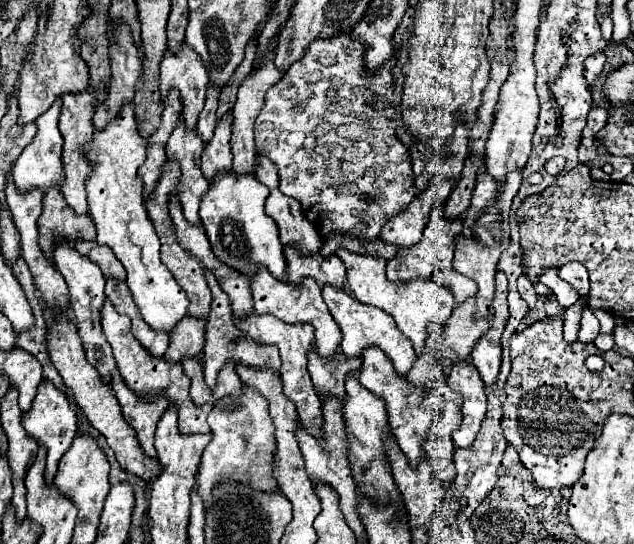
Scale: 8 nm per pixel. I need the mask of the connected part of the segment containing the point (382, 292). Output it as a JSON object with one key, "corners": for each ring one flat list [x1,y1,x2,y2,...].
{"corners":[[339,249,335,255,343,261,343,265,347,269,347,285,355,293,355,297,361,303,375,305,375,307,383,309,385,313,389,313,395,319,401,333,405,333,413,341,417,355,423,351,429,323,437,321,437,323,445,325,447,319,451,317,455,301,453,301,451,291,447,291,447,287,439,287,439,283,431,283,429,279,411,279,409,283,391,283,385,275,385,259,379,259,373,255,371,257,355,255,355,253,343,251,343,249]]}

